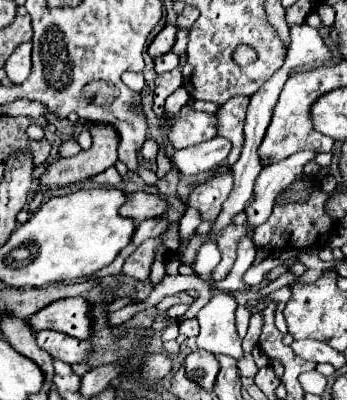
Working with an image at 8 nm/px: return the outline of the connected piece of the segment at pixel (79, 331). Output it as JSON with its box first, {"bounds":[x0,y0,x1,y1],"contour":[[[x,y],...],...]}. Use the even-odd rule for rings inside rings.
{"bounds":[30,298,92,340],"contour":[[[64,298],[48,304],[30,318],[34,330],[56,330],[78,340],[88,340],[92,332],[92,304],[84,298]]]}

